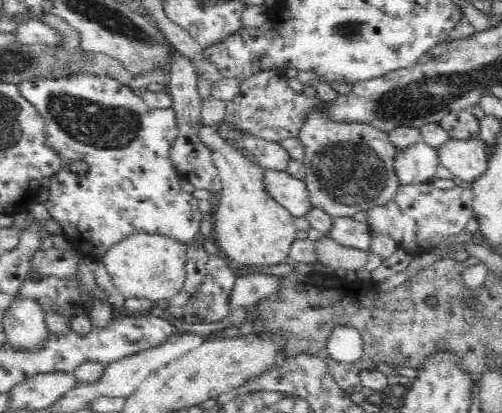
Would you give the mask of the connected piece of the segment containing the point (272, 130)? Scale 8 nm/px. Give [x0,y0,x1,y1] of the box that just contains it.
[225,71,318,142]

